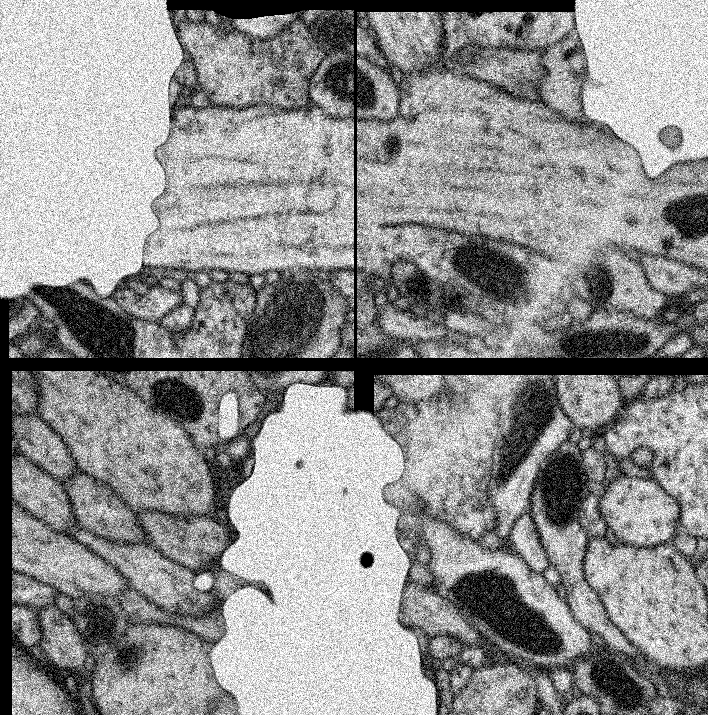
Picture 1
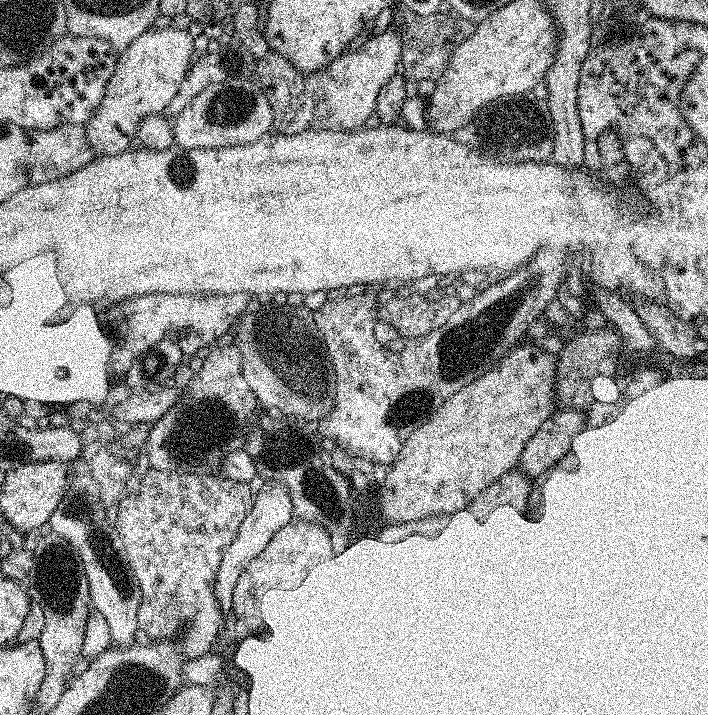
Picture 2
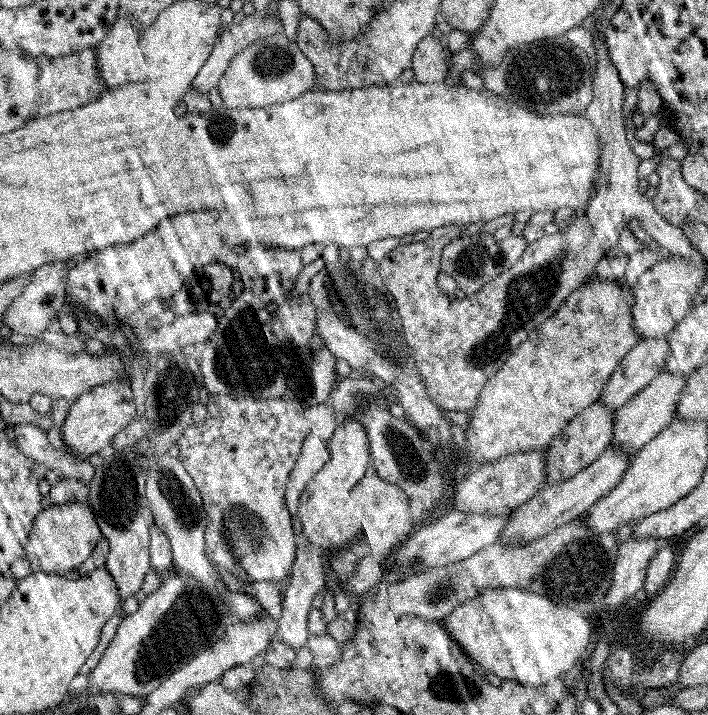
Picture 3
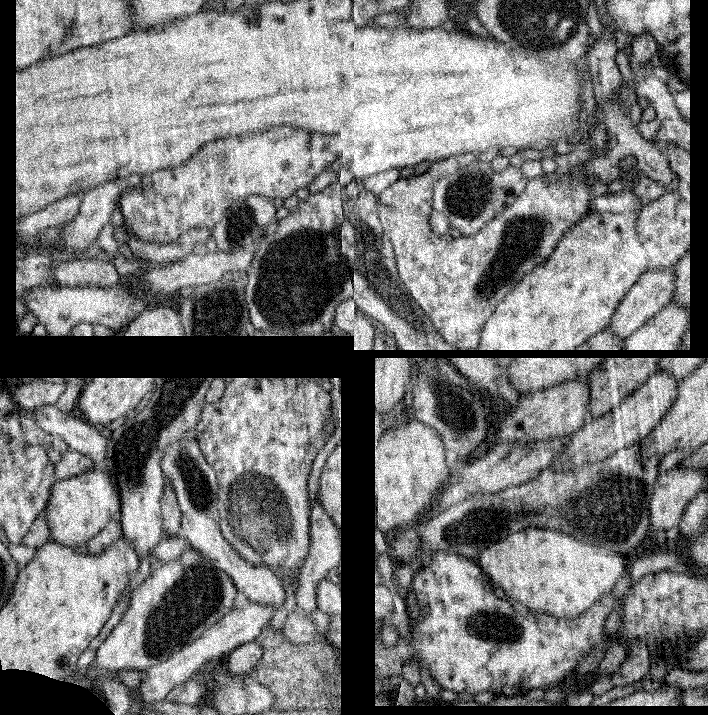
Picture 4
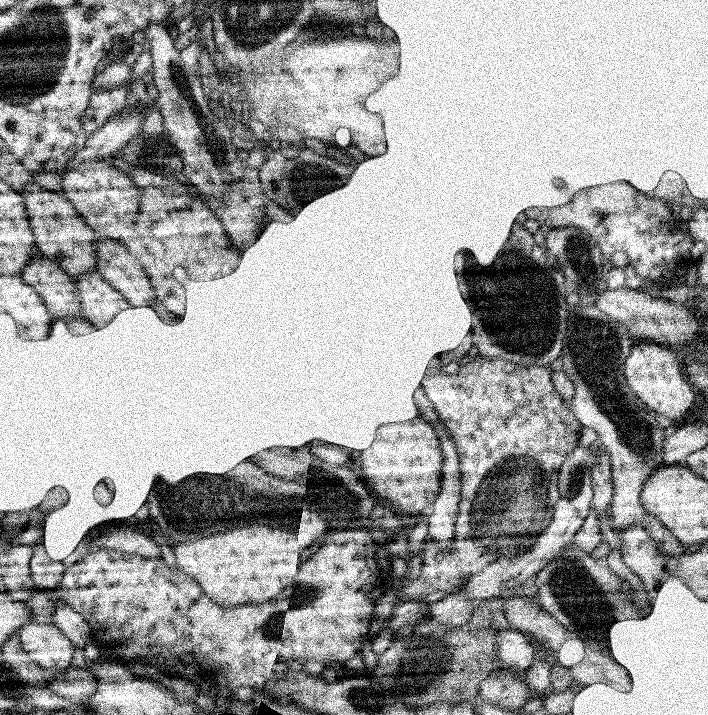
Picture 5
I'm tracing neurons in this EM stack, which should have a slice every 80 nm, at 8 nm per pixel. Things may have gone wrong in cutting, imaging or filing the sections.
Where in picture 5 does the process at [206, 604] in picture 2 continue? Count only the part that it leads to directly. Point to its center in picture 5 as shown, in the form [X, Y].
[512, 431]

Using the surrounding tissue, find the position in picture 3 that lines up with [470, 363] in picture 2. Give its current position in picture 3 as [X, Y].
[539, 309]

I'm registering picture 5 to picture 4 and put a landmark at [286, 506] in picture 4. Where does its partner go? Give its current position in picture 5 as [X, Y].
[483, 489]

